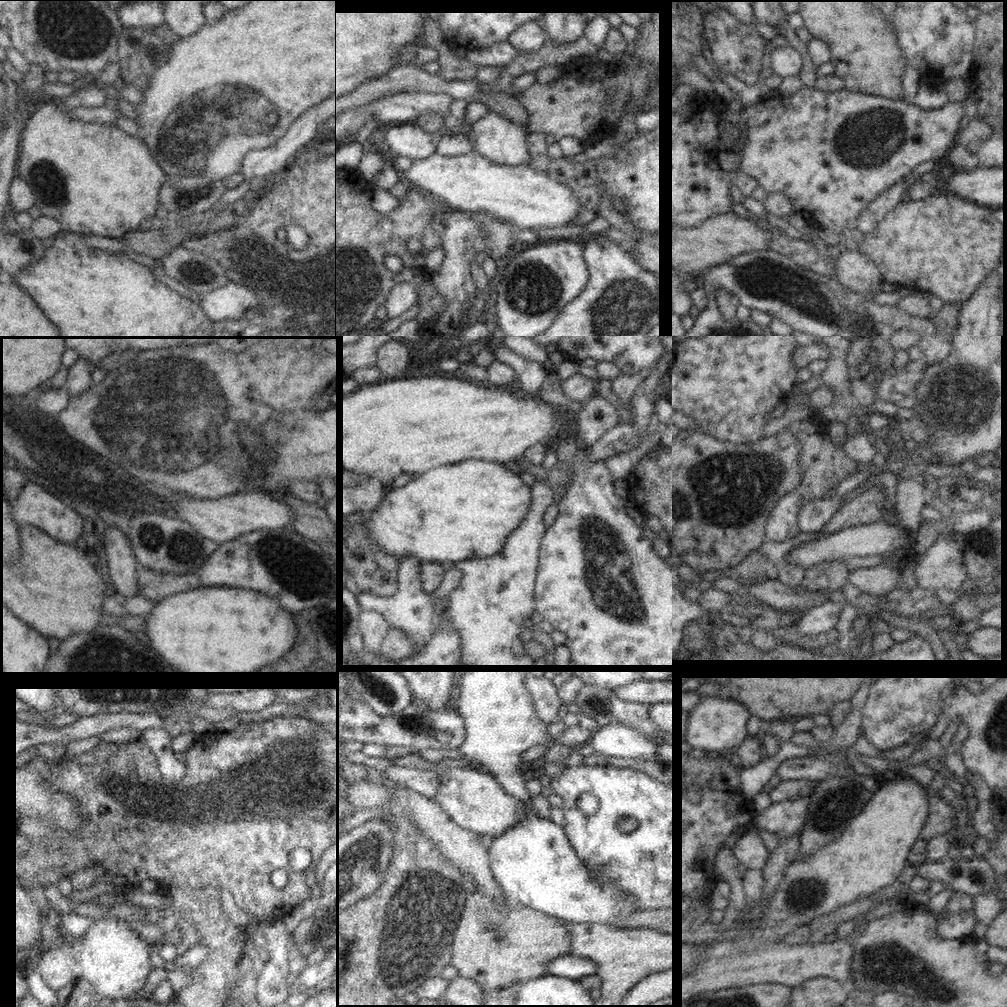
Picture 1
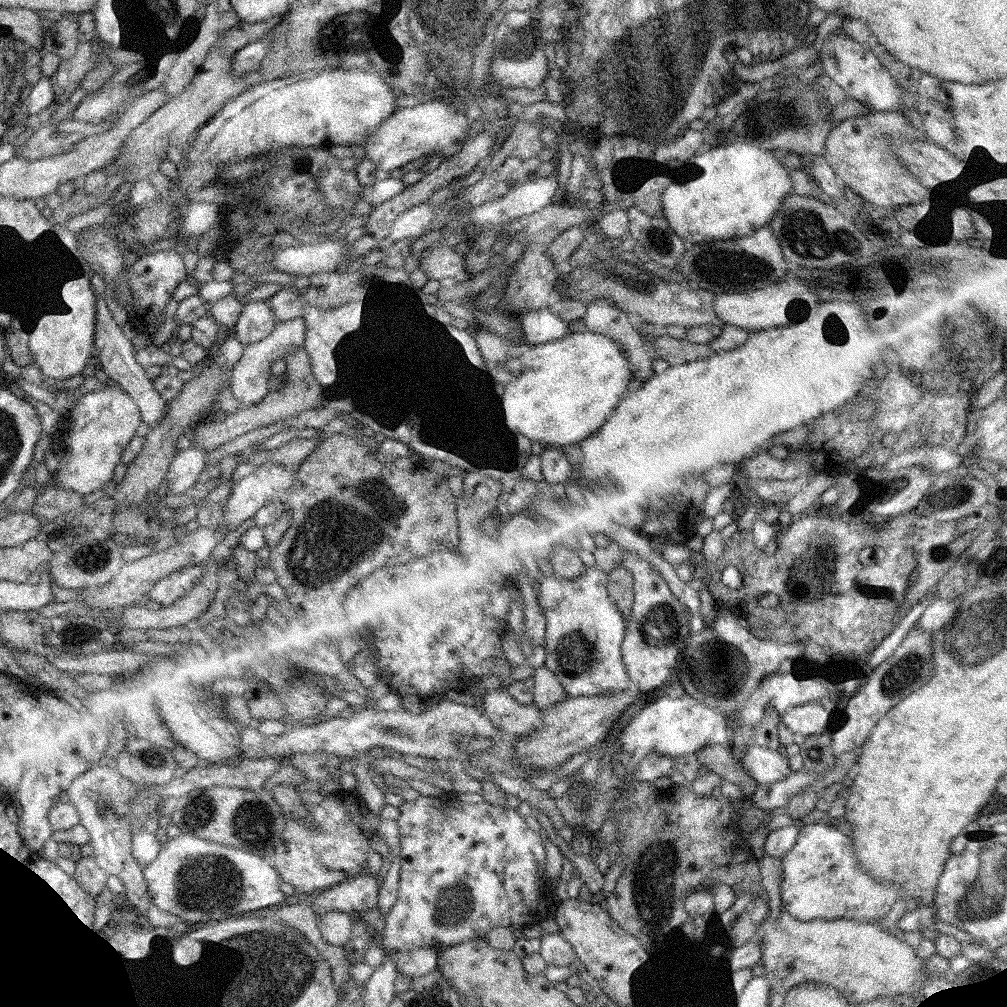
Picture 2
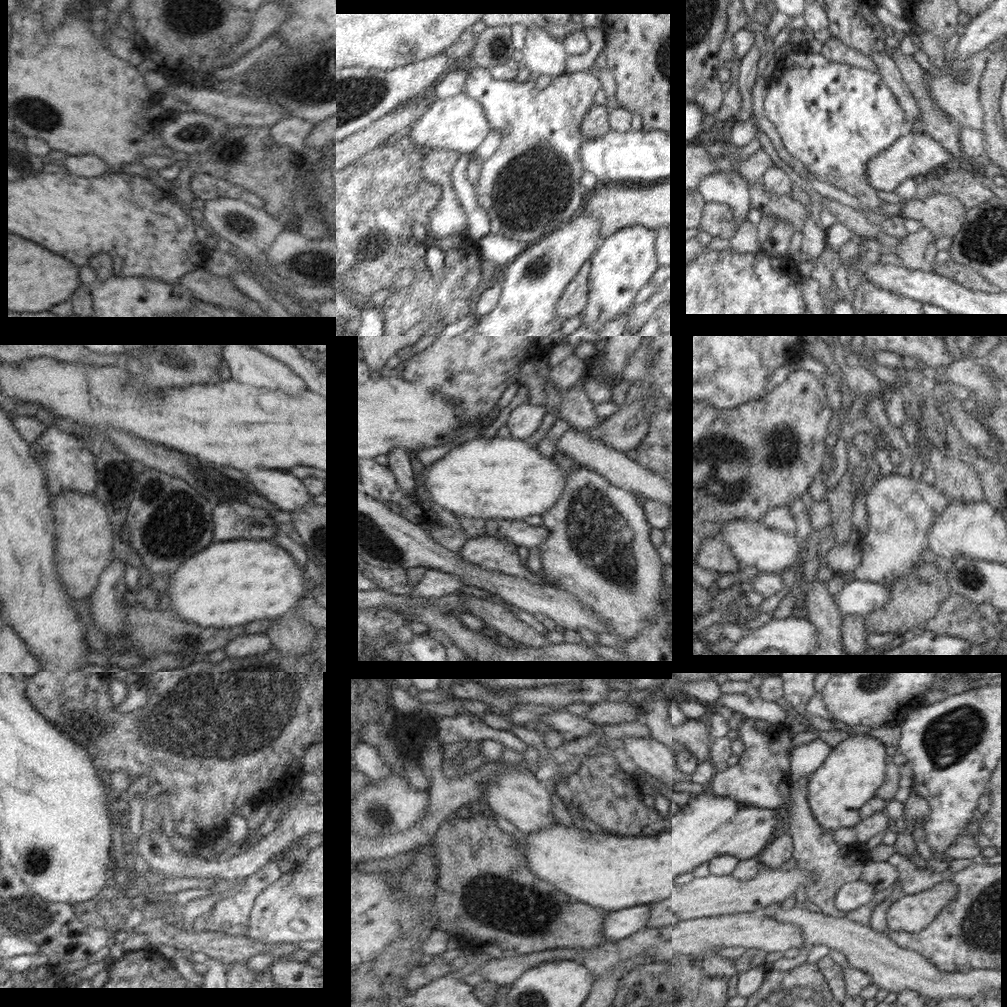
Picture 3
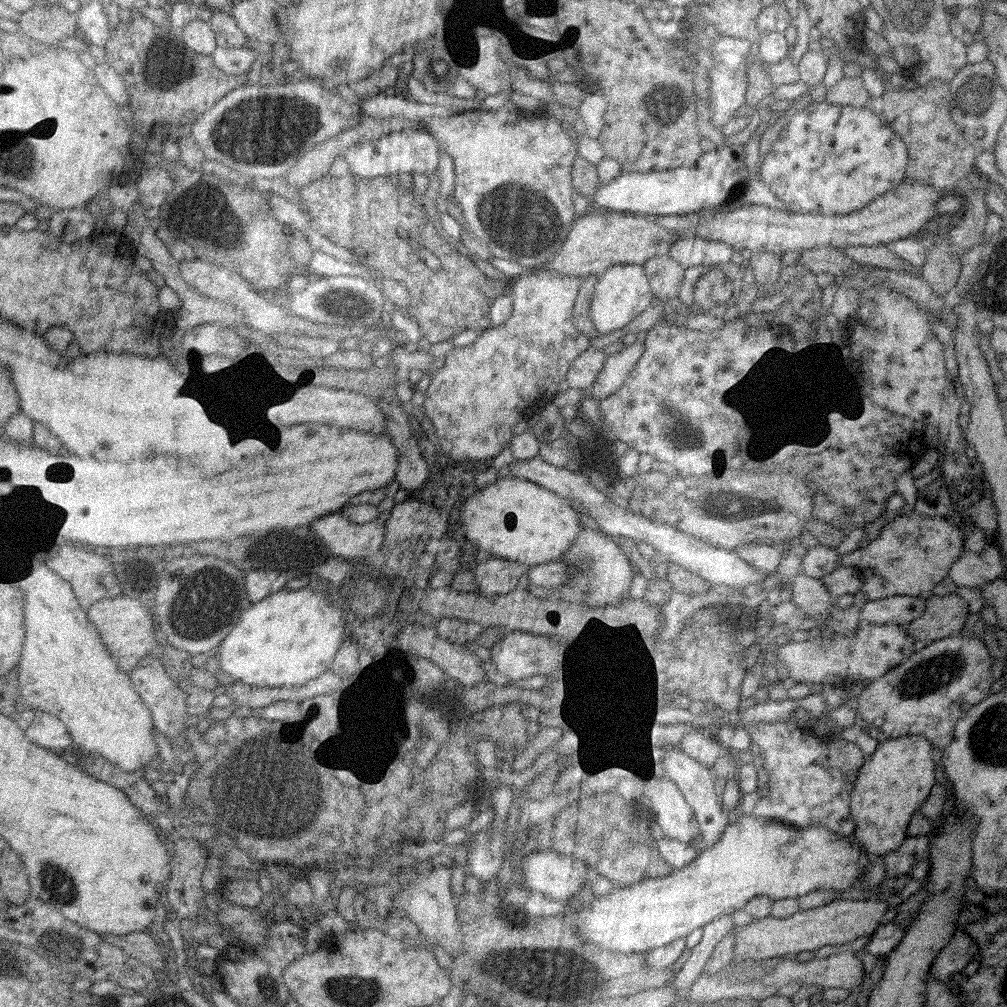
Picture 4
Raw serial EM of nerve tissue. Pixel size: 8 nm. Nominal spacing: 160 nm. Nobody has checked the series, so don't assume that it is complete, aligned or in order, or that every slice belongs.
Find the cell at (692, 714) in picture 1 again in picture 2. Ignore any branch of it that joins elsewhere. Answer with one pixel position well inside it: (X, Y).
(255, 321)

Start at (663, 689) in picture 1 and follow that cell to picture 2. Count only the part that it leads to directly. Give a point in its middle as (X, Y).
(251, 375)

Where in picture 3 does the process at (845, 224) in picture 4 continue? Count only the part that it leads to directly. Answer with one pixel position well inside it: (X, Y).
(914, 155)

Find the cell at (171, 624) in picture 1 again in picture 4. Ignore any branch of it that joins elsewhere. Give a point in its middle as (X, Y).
(283, 640)

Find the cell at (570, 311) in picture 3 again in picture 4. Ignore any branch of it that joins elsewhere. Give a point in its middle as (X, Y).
(582, 321)

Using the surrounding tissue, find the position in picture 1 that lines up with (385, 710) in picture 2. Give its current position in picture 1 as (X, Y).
(821, 335)

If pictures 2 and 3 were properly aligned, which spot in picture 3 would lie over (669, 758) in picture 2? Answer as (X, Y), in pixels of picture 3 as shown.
(622, 130)

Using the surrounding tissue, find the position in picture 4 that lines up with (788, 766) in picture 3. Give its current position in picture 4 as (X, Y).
(824, 787)

